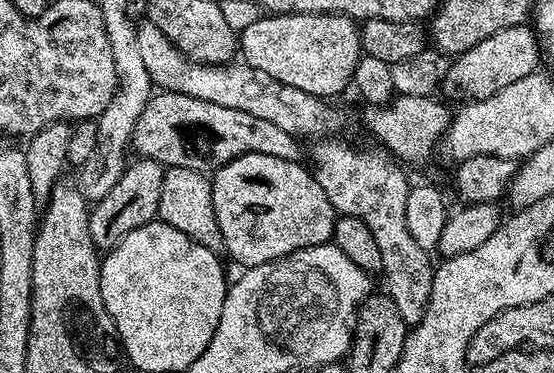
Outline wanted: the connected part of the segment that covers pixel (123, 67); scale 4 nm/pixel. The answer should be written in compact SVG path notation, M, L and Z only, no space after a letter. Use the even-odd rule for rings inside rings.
M110 42L110 51L113 52L114 70L117 72L118 84L115 94L109 104L96 119L97 150L89 156L83 167L78 171L79 178L76 185L82 196L90 203L97 203L113 190L126 170L129 157L125 152L130 149L130 140L135 130L136 120L144 111L145 104L151 98L153 85L150 80L144 61L136 42Z

